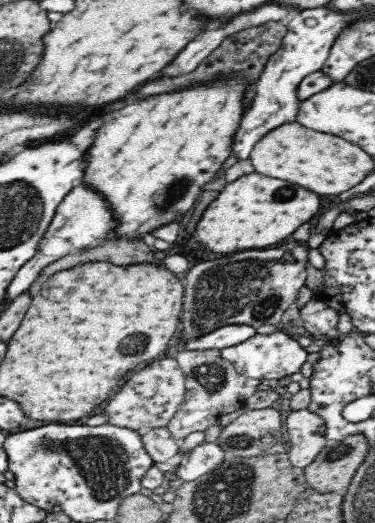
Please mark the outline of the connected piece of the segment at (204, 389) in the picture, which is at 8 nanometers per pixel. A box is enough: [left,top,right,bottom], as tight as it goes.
[165,349,260,443]

